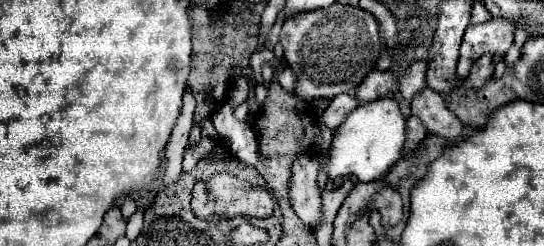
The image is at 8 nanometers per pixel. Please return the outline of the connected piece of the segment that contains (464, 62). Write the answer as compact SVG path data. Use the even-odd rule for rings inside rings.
M491 19L489 23L469 25L461 43L461 57L457 63L457 77L465 79L473 63L483 53L507 53L513 45L513 21Z

